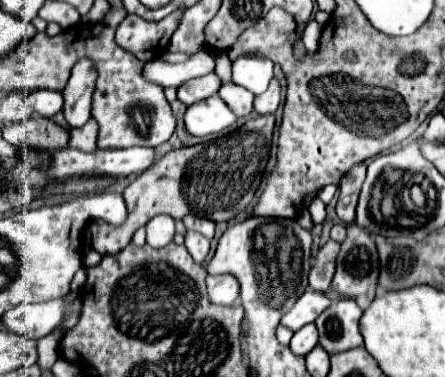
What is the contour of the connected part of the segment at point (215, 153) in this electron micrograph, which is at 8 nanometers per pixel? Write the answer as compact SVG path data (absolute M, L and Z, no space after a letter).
M260 115L256 119L246 121L234 133L220 137L210 143L200 143L192 147L182 147L166 153L162 159L154 161L144 173L140 173L124 191L128 219L120 227L112 227L104 221L92 221L92 247L98 253L116 253L124 249L134 231L144 227L154 215L166 213L174 219L184 219L186 215L206 217L214 223L230 221L238 213L242 213L252 197L258 191L262 181L270 145L274 133L274 115Z

